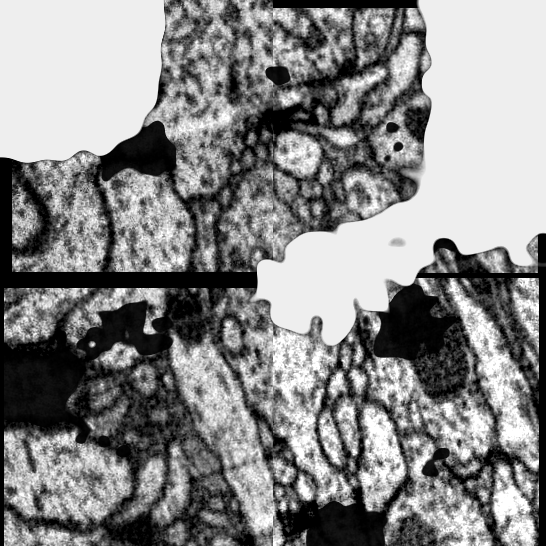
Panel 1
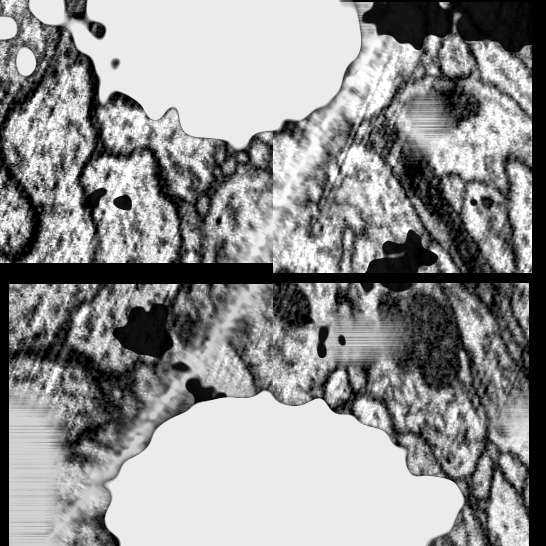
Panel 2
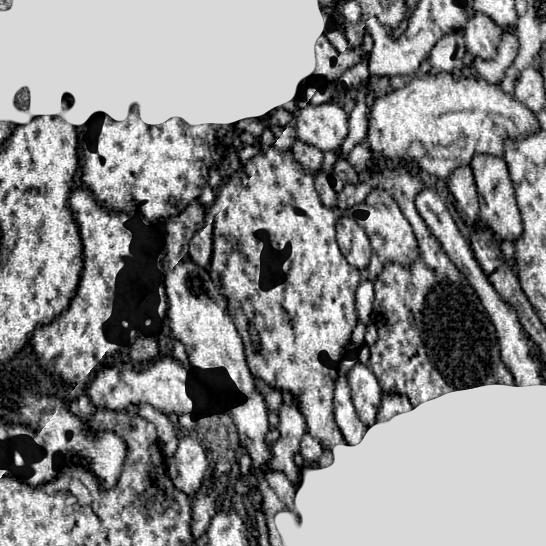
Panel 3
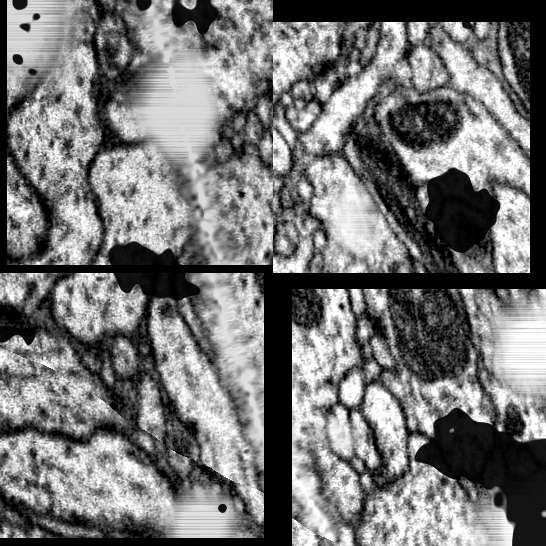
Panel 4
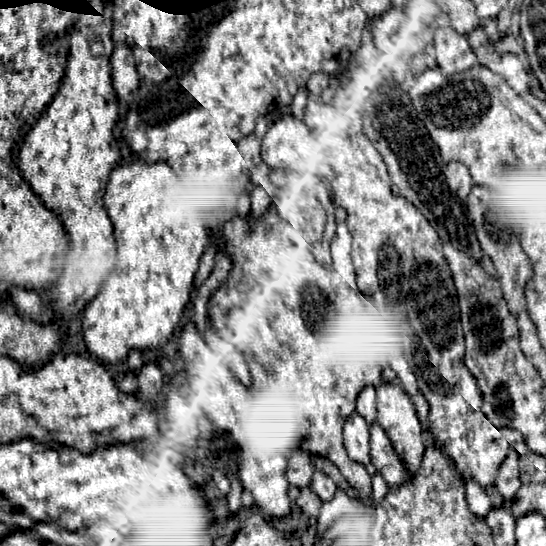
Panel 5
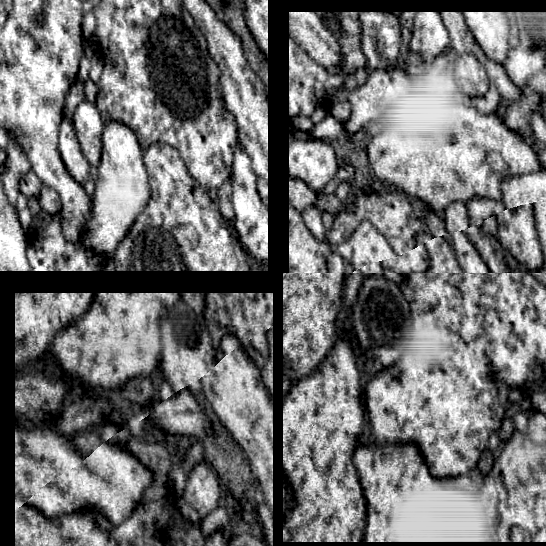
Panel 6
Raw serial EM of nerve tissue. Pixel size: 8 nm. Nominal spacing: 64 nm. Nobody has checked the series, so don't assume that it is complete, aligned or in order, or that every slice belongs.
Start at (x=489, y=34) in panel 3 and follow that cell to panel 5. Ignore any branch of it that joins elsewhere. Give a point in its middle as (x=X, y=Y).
(x=453, y=53)

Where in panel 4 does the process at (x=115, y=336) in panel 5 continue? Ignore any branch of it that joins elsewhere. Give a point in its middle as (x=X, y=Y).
(x=143, y=208)

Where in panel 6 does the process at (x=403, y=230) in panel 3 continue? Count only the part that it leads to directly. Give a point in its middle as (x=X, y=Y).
(x=368, y=250)

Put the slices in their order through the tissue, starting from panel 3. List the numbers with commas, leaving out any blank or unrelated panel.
3, 6, 1, 2, 4, 5

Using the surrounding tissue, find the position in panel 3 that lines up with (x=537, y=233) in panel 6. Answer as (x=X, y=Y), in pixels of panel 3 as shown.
(x=520, y=212)

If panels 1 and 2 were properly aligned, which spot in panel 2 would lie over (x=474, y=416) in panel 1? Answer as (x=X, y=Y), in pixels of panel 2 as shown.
(x=470, y=413)

